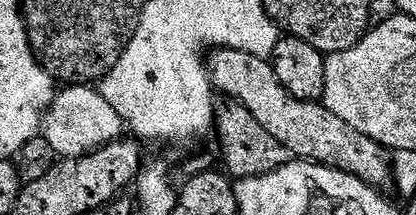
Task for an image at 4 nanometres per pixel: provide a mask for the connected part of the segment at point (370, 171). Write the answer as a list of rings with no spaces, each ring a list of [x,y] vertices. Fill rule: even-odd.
[[[217,48],[210,53],[206,65],[211,77],[212,89],[216,93],[224,92],[222,94],[224,97],[243,104],[245,110],[249,110],[249,114],[253,114],[253,118],[257,118],[257,122],[261,122],[261,126],[265,126],[265,130],[269,130],[269,134],[273,134],[273,138],[277,138],[277,142],[281,142],[281,146],[285,146],[285,150],[291,152],[292,157],[309,160],[312,164],[324,164],[327,168],[339,168],[343,172],[361,178],[371,188],[387,190],[392,187],[388,149],[373,142],[373,138],[361,134],[361,130],[353,130],[353,126],[349,126],[349,122],[345,122],[345,118],[337,118],[337,114],[333,114],[333,110],[329,110],[326,104],[314,100],[293,98],[293,94],[289,94],[289,90],[285,90],[285,86],[281,86],[270,59],[245,54],[245,50]]]

